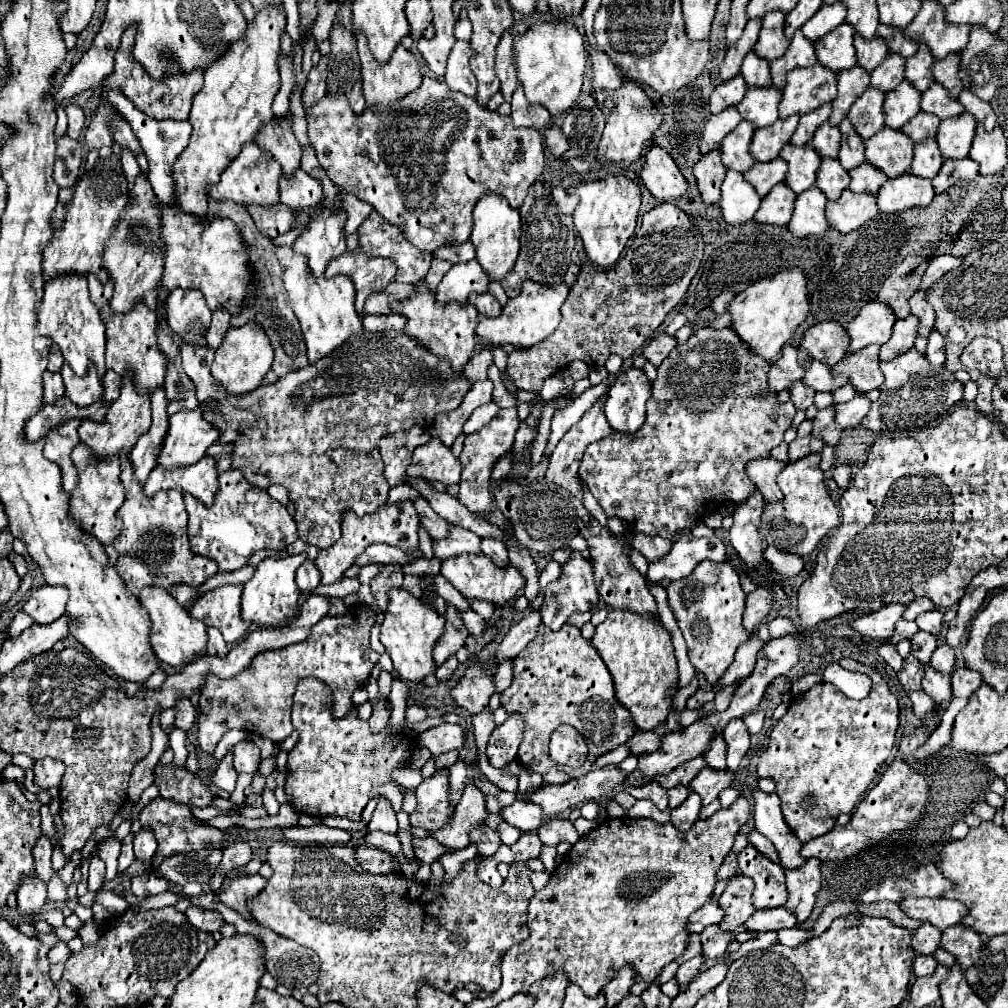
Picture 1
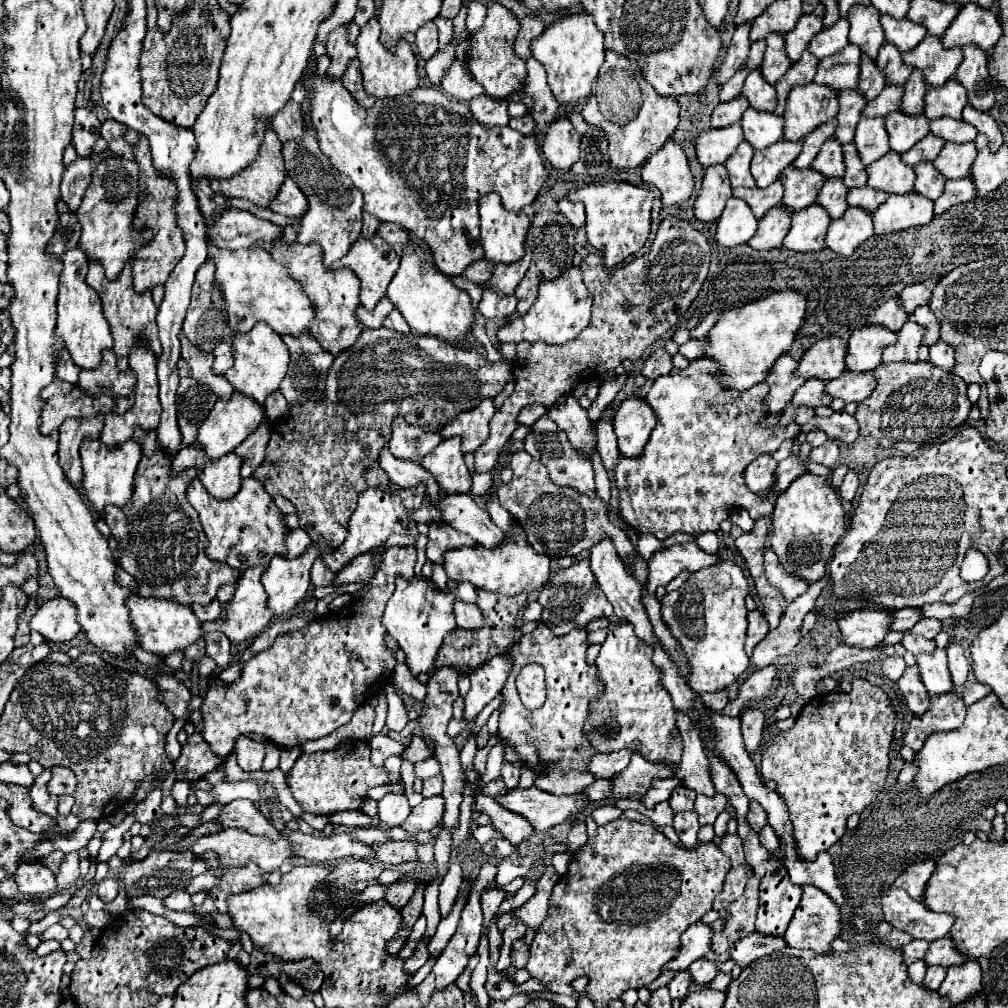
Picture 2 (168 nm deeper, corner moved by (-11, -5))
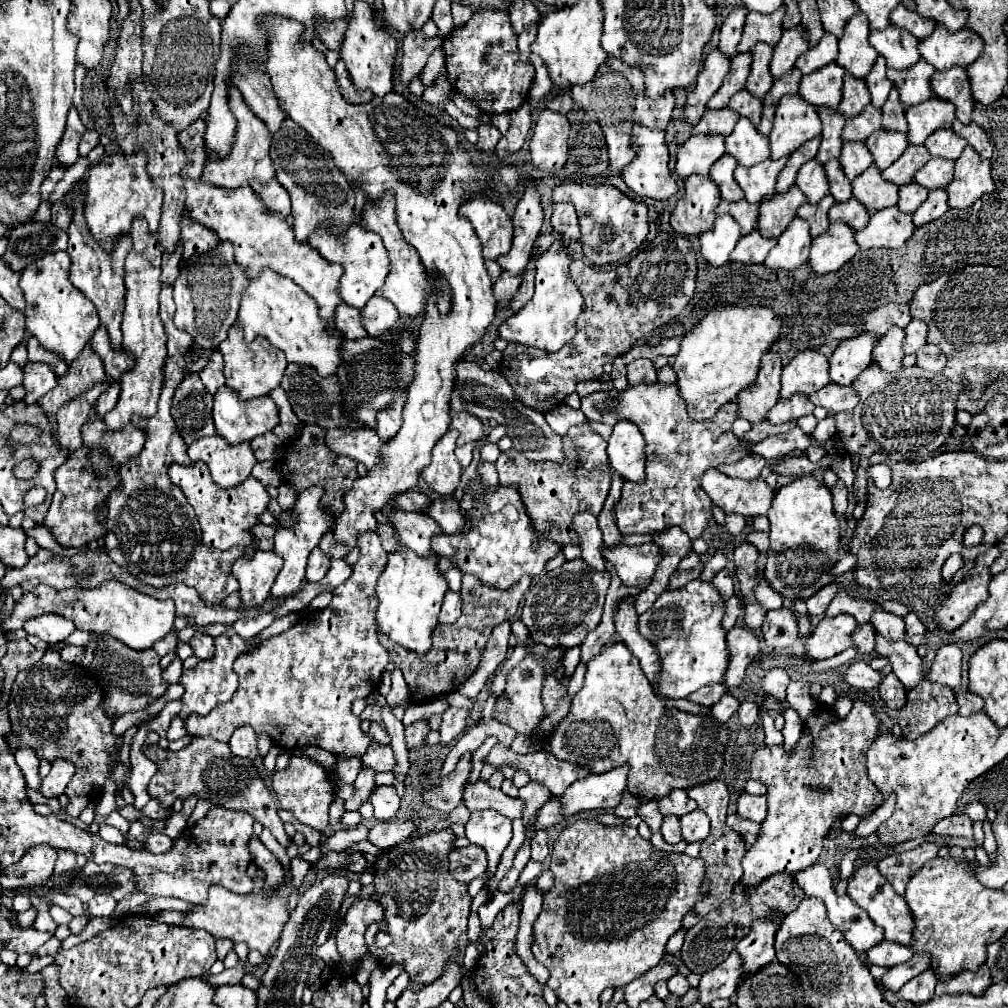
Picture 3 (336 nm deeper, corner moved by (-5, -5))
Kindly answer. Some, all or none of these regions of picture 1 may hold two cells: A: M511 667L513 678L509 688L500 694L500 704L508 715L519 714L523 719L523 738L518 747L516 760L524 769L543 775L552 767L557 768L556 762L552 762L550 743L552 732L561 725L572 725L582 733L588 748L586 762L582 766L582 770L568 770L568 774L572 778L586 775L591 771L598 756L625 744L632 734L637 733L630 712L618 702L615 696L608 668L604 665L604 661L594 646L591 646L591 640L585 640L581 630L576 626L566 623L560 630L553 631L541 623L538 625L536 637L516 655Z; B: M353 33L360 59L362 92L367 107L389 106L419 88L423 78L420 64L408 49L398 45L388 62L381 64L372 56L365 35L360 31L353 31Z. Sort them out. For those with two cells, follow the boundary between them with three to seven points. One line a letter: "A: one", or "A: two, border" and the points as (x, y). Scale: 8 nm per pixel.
A: one
B: one

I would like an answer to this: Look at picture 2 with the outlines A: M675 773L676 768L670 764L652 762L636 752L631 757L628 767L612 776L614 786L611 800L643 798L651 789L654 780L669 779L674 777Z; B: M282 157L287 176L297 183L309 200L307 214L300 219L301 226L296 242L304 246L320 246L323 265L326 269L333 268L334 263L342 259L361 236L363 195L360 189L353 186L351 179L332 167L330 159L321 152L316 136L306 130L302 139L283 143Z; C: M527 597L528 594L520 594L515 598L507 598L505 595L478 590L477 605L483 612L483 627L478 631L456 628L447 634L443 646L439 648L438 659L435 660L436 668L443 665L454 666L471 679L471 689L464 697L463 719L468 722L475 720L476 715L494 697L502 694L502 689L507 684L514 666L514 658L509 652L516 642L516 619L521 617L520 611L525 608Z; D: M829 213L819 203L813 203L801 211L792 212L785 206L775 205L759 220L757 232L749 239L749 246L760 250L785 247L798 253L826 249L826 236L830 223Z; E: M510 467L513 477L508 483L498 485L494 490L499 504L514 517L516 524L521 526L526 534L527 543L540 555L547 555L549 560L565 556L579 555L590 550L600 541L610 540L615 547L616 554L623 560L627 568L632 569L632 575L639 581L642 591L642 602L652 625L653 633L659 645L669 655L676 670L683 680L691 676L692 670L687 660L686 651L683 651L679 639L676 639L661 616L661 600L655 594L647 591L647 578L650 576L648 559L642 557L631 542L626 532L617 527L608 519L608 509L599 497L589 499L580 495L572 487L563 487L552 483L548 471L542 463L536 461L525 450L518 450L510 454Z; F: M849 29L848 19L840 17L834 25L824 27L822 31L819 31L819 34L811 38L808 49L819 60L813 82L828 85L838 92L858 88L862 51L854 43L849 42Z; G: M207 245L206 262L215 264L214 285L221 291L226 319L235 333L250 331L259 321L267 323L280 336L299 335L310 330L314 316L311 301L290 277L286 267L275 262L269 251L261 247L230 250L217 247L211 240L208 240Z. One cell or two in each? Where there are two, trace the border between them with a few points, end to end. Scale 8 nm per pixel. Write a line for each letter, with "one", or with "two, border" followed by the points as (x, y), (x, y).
A: one
B: one
C: two, border (508, 653), (492, 656), (468, 675)
D: two, border (792, 212), (790, 226), (782, 239), (782, 245)
E: one
F: two, border (850, 42), (837, 52), (824, 56), (819, 60)
G: one

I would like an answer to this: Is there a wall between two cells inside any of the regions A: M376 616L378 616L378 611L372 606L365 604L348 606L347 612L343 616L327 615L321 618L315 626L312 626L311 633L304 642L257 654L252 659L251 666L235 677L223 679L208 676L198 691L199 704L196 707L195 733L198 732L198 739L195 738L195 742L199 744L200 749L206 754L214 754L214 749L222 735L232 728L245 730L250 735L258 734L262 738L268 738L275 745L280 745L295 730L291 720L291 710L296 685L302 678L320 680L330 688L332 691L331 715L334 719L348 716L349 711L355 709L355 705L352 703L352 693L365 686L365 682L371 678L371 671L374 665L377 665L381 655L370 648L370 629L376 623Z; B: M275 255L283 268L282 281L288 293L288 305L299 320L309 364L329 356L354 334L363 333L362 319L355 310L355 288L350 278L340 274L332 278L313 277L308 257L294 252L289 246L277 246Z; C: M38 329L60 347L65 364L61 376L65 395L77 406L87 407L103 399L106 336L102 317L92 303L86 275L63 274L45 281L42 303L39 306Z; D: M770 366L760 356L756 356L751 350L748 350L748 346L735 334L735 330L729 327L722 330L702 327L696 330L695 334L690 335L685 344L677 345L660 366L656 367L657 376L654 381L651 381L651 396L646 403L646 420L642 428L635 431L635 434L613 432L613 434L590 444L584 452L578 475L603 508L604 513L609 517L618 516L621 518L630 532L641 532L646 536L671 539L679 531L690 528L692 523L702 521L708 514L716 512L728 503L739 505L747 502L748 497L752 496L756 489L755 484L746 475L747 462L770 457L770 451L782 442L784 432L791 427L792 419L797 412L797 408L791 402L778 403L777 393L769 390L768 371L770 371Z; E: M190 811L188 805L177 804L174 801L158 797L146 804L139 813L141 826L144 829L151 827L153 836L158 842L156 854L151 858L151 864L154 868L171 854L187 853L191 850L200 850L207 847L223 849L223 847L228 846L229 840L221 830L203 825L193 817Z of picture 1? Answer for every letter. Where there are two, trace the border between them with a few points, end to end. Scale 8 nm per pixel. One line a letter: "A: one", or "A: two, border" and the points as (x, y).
A: one
B: one
C: two, border (65, 363), (76, 374), (84, 374), (91, 363), (101, 378)
D: one
E: one

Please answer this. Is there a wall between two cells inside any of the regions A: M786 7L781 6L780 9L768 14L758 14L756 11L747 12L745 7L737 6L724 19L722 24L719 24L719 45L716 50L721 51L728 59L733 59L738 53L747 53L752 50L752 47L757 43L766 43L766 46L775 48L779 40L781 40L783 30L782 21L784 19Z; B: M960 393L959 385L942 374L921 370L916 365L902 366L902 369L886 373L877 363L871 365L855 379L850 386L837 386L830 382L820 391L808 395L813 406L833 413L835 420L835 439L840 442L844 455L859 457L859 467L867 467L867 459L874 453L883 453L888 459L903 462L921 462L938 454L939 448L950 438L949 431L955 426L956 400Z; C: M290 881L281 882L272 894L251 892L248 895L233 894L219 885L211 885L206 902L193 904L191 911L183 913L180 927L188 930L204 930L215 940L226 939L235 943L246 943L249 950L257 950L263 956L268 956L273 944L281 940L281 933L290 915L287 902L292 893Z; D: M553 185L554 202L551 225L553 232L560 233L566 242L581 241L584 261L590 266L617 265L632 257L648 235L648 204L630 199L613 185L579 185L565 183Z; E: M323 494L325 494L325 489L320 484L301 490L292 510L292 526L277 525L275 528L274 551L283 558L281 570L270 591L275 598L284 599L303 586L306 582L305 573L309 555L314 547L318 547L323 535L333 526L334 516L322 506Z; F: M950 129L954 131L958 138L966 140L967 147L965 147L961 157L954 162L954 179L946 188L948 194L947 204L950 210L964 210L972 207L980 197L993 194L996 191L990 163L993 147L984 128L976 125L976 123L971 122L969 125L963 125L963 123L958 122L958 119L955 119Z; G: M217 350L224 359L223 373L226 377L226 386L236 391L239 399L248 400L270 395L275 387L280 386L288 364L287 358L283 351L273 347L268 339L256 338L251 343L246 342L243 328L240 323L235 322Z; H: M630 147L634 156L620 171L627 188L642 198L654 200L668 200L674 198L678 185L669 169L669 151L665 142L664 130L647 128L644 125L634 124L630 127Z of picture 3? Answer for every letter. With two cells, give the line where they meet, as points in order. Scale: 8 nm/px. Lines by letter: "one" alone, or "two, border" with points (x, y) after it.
A: two, border (748, 12), (744, 18), (741, 38), (736, 46), (738, 52)
B: two, border (850, 385), (858, 398), (858, 403), (852, 410), (838, 411), (833, 414)
C: one
D: two, border (554, 202), (565, 201), (573, 206), (580, 228), (580, 239)
E: one
F: two, border (967, 144), (982, 158), (989, 160)
G: one
H: one

